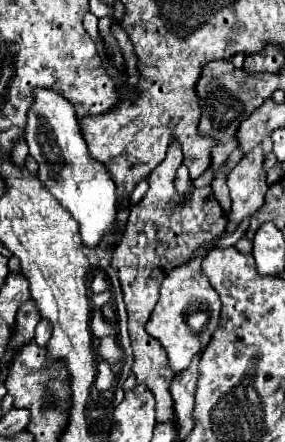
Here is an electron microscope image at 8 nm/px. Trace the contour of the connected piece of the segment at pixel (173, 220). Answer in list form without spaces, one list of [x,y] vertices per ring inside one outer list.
[[[173,140],[167,150],[167,158],[149,174],[149,190],[139,204],[131,206],[131,216],[125,226],[123,238],[113,250],[113,268],[117,270],[125,306],[129,314],[129,336],[133,342],[135,354],[135,378],[139,384],[145,384],[157,400],[157,422],[175,422],[175,406],[169,392],[173,382],[171,370],[167,370],[167,354],[159,342],[147,334],[145,324],[159,300],[159,282],[177,266],[189,260],[193,250],[203,242],[215,238],[223,232],[227,224],[225,212],[213,196],[211,186],[195,188],[191,194],[179,194],[175,188],[175,176],[179,166],[183,166],[181,144]]]

